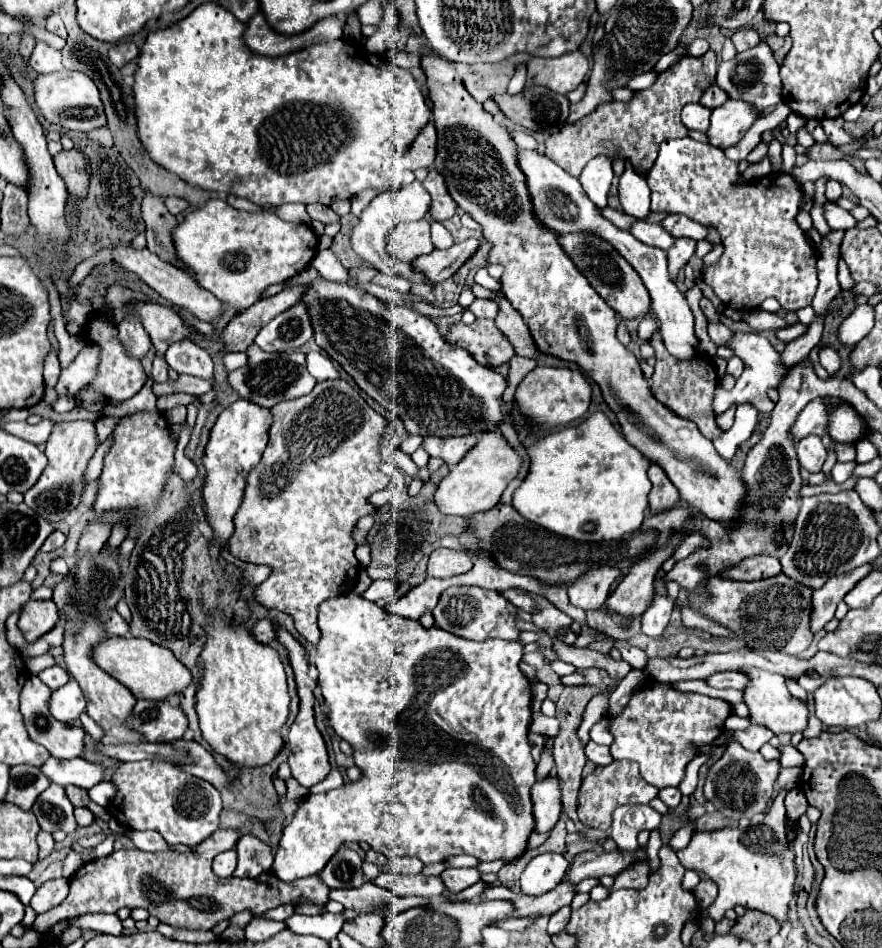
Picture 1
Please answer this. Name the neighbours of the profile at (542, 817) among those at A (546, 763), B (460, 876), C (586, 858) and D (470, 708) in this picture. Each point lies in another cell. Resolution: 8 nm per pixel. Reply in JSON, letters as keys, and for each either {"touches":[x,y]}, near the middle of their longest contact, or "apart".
{"A":{"touches":[546,776]},"B":"apart","C":"apart","D":{"touches":[531,805]}}

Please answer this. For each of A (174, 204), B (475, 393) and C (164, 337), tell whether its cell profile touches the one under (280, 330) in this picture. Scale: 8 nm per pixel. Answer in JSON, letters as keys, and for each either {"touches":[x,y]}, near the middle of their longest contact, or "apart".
{"A":"apart","B":{"touches":[309,317]},"C":"apart"}

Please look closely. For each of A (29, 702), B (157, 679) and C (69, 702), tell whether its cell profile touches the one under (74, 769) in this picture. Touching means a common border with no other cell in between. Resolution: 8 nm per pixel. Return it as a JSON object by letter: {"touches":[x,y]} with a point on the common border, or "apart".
{"A":{"touches":[65,759]},"B":"apart","C":"apart"}

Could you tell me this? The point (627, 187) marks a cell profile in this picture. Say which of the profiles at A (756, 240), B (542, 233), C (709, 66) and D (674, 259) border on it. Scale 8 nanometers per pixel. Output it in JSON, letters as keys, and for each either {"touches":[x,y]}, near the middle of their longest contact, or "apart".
{"A":{"touches":[650,192]},"B":"apart","C":{"touches":[633,169]},"D":"apart"}

